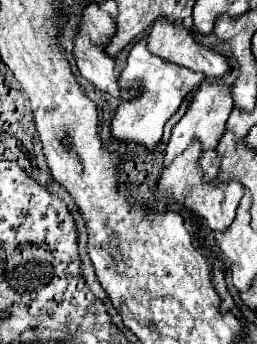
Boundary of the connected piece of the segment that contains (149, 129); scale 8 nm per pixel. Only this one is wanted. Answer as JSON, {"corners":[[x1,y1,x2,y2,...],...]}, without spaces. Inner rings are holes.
{"corners":[[147,35,135,43,135,47,129,53,127,67,123,69,119,83,121,87,143,87,143,95,135,101,123,101,119,109,113,115,111,121,111,133,119,141,135,141,139,145,145,145,147,149,153,149,163,135,165,123,171,119,171,115,181,107,181,101,185,95,189,95,193,89,197,89,205,79,205,73,191,71,187,67,175,65,171,61,165,61,157,55,153,55,147,49]]}

